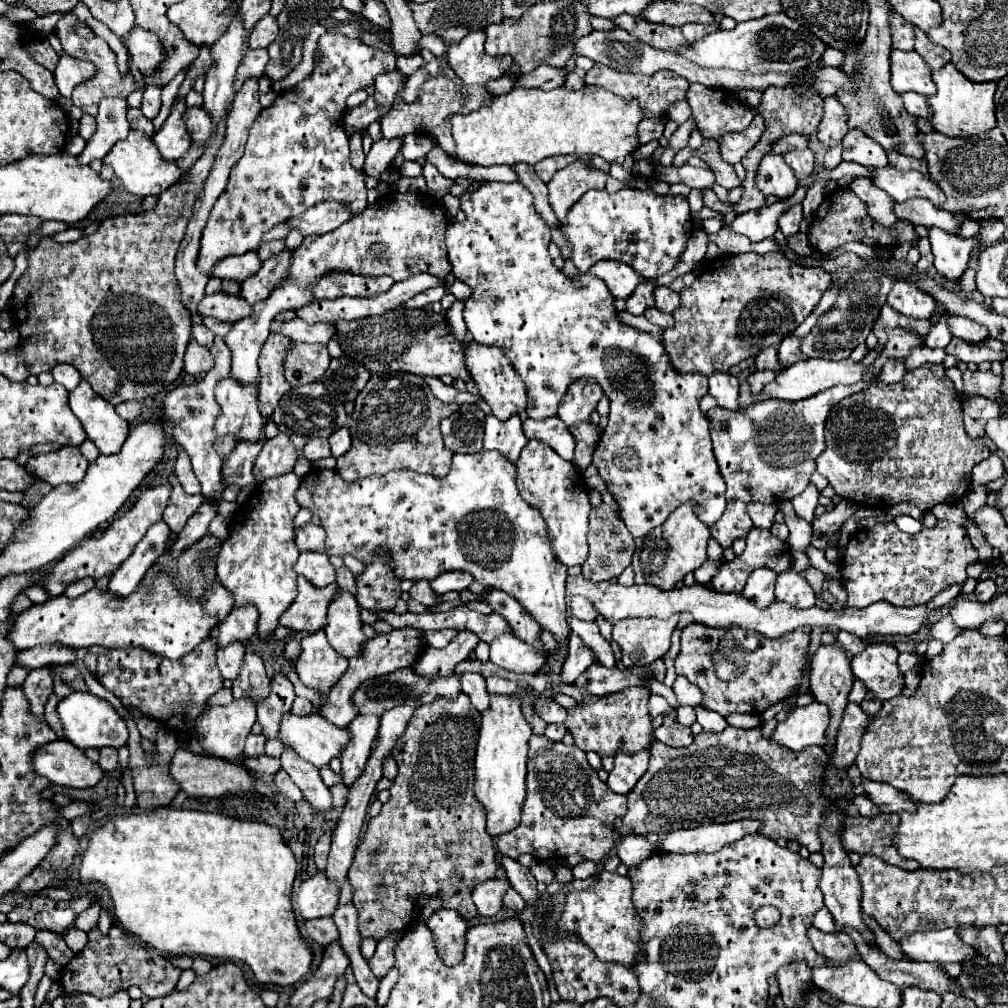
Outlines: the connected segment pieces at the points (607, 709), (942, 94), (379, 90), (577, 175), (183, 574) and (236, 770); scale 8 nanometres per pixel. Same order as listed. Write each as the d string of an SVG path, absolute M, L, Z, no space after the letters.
M550 674L550 686L562 694L572 696L580 708L568 710L566 728L576 740L576 746L584 752L596 752L600 756L614 756L616 752L636 754L646 750L652 740L652 716L648 714L648 698L650 692L642 686L620 690L618 694L608 696L592 696L576 686L568 686L560 680L558 674Z
M950 62L942 66L942 70L932 72L932 82L936 84L936 94L928 96L930 102L930 124L936 132L946 134L946 136L974 136L984 130L994 128L996 118L994 118L994 92L996 92L996 82L986 82L986 84L976 84L962 76Z
M394 68L394 70L388 70L388 72L382 72L378 74L378 78L374 80L374 88L376 88L376 102L380 104L382 112L388 112L388 108L394 104L394 96L396 92L400 90L402 86L402 80L404 80L404 74Z
M574 160L566 168L558 170L554 178L548 182L550 190L550 206L554 208L558 220L566 220L566 212L574 202L582 198L588 190L606 190L610 194L630 188L628 180L616 180L608 172L602 172L594 166L588 166L584 160Z
M204 536L178 560L168 558L168 554L160 556L156 560L160 572L154 588L152 590L138 588L138 592L130 594L128 598L114 598L108 592L92 588L74 600L62 594L44 604L34 604L32 608L16 616L16 622L12 624L6 640L16 650L26 650L40 644L56 644L56 642L70 648L90 648L94 644L106 648L142 646L170 660L178 660L190 650L194 650L202 642L202 638L210 634L214 622L218 622L216 618L210 618L202 610L200 596L204 588L204 578L198 570L198 556L202 554L202 550L218 552L218 548L220 548L218 538Z
M178 748L174 752L174 758L172 758L168 770L170 770L170 776L174 778L174 782L178 782L180 790L184 790L188 796L194 796L194 798L200 798L200 796L216 798L216 796L224 796L228 792L250 790L250 786L252 786L252 778L238 764L226 762L226 760L214 758L214 756L196 756L196 754L190 754L186 748Z

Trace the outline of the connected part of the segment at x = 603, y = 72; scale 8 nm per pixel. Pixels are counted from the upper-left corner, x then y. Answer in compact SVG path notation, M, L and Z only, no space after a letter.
M594 64L594 68L590 72L586 72L584 82L586 84L596 84L600 88L608 88L614 94L622 96L626 102L628 100L638 100L644 118L660 118L660 116L664 118L668 114L668 108L674 102L686 100L686 86L690 86L690 82L686 82L686 78L682 78L682 76L670 72L670 70L658 70L652 76L642 76L642 74L616 72L616 70L610 70L608 66L602 66L602 64Z

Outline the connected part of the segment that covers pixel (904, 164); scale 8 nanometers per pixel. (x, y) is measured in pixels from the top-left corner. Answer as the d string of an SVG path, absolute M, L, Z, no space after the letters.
M890 150L888 160L892 166L896 166L900 170L920 170L924 176L928 176L926 160L918 160L918 158L910 158L906 154L898 154L898 150Z

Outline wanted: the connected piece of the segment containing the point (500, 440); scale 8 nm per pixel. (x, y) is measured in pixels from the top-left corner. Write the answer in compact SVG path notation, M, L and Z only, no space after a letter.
M518 414L508 420L498 420L496 416L486 416L484 424L484 450L498 450L512 462L518 460L528 438L522 432L522 422Z

